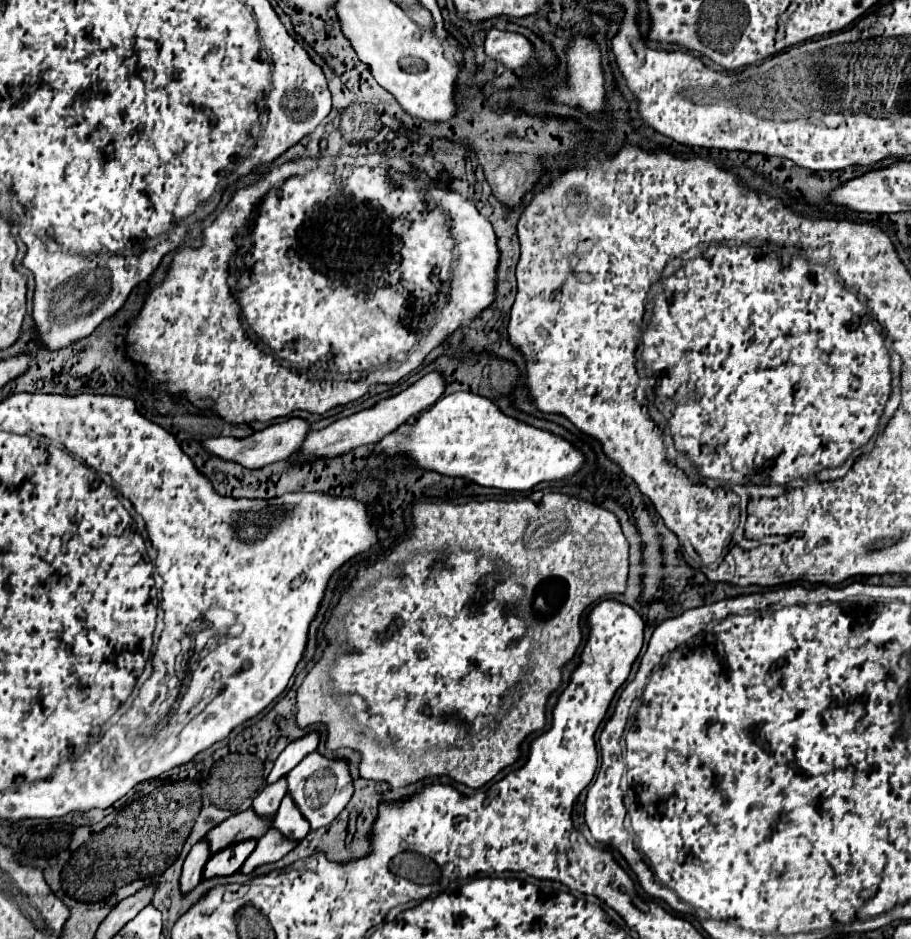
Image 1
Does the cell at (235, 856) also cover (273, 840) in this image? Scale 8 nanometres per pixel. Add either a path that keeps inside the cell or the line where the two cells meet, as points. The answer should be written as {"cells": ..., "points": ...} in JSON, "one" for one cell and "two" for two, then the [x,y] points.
{"cells":"two","points":[[240,871],[243,863],[255,850],[257,840]]}

